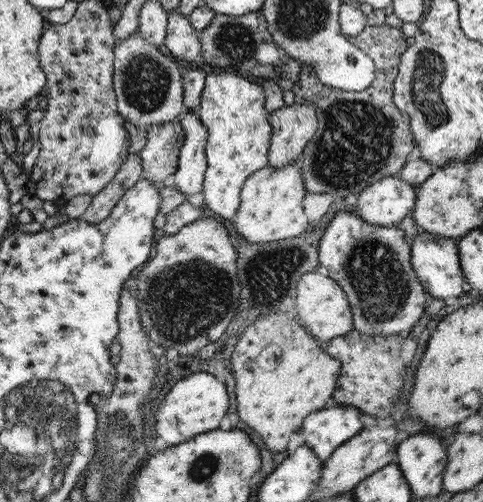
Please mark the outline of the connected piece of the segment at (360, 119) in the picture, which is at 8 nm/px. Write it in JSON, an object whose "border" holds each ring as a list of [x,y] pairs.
{"border":[[[385,24],[368,25],[355,36],[345,38],[371,57],[374,77],[370,86],[360,92],[334,89],[317,81],[312,68],[304,66],[292,87],[294,102],[315,105],[317,129],[300,155],[301,176],[308,193],[330,191],[340,197],[349,193],[356,195],[380,178],[398,175],[406,155],[415,147],[408,116],[391,100],[401,53],[407,48],[401,29]]]}

